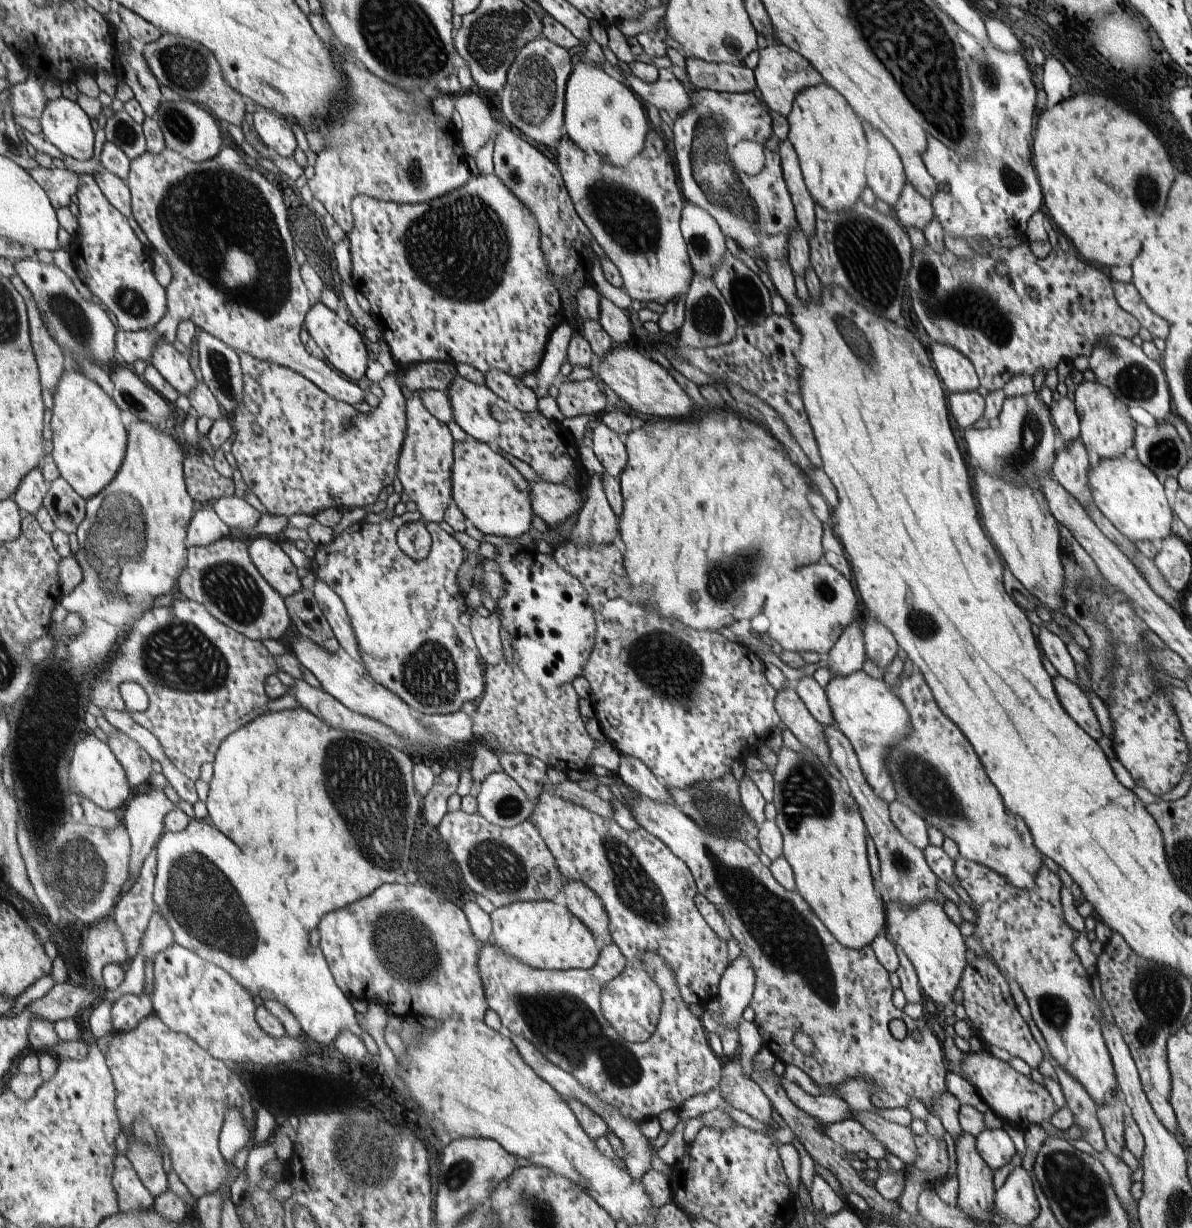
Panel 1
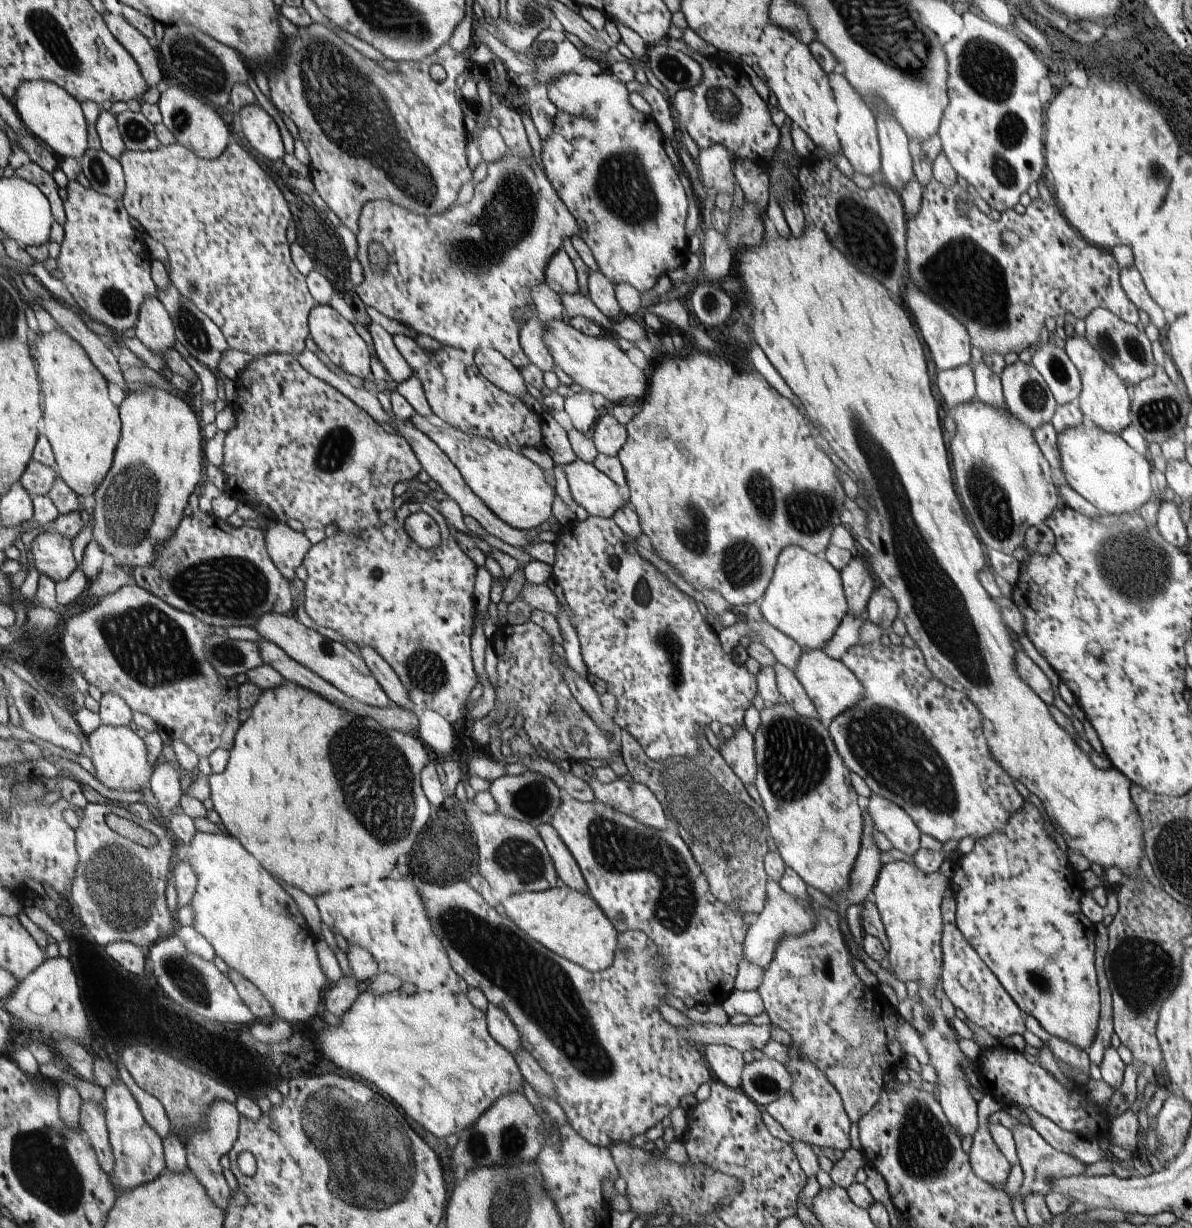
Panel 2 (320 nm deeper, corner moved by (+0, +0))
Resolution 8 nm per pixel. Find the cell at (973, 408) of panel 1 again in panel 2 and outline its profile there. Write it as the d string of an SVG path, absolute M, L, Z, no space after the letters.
M970 364L938 371L936 382L938 390L950 410L956 405L970 402L976 398L975 378Z

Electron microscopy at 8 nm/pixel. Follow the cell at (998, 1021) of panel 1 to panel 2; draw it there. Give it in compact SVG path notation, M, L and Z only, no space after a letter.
M954 896L943 898L941 904L943 965L940 978L943 990L940 993L948 996L948 1000L955 1008L960 1008L964 1012L968 1022L986 1029L995 1039L1006 1038L1013 1034L1022 1035L1026 1030L1024 1026L1025 1014L1010 994L1006 992L994 973L986 966L974 947L959 931L956 922L956 909L957 904Z

